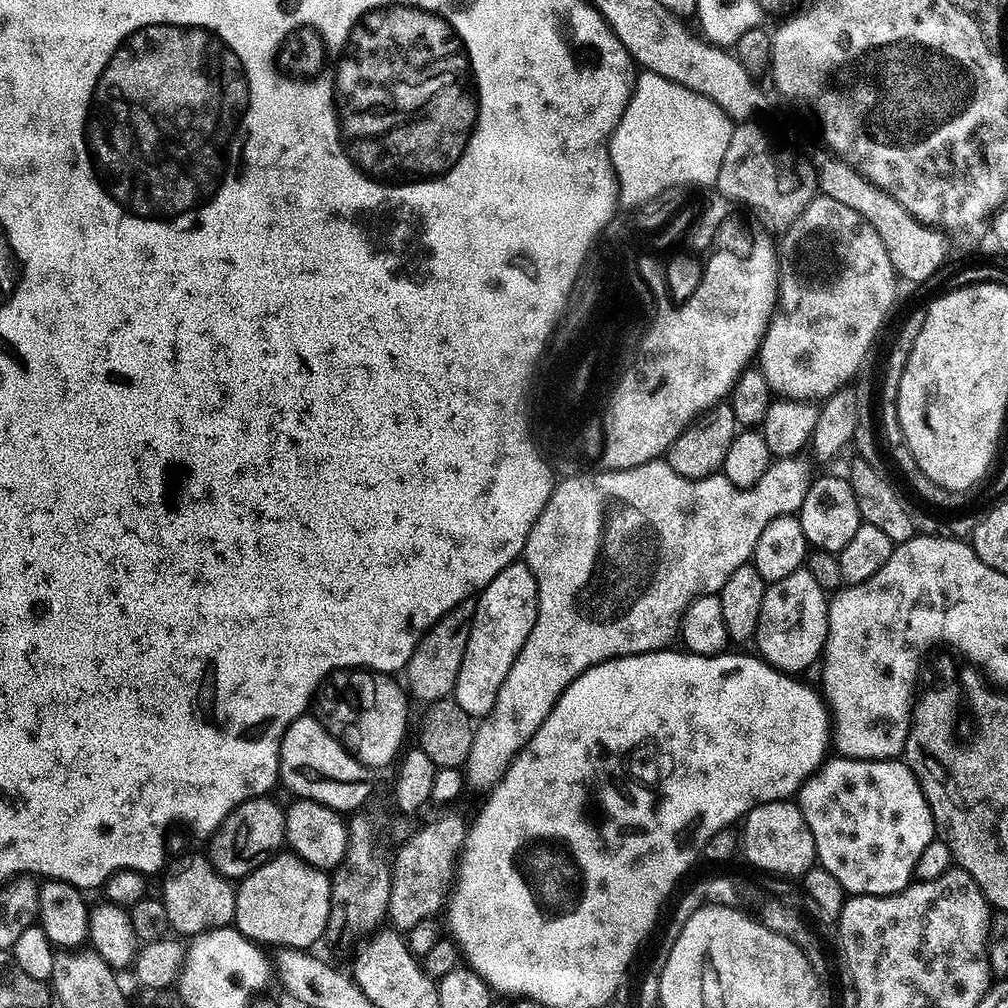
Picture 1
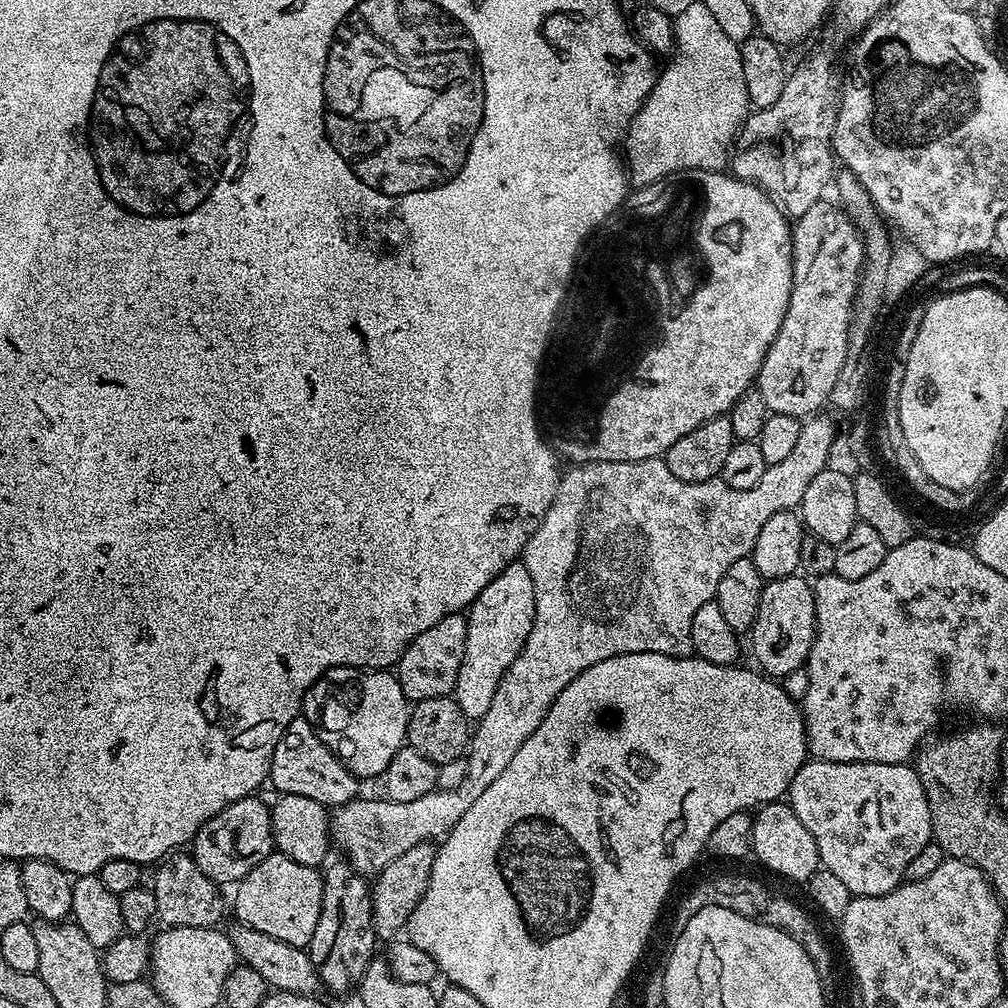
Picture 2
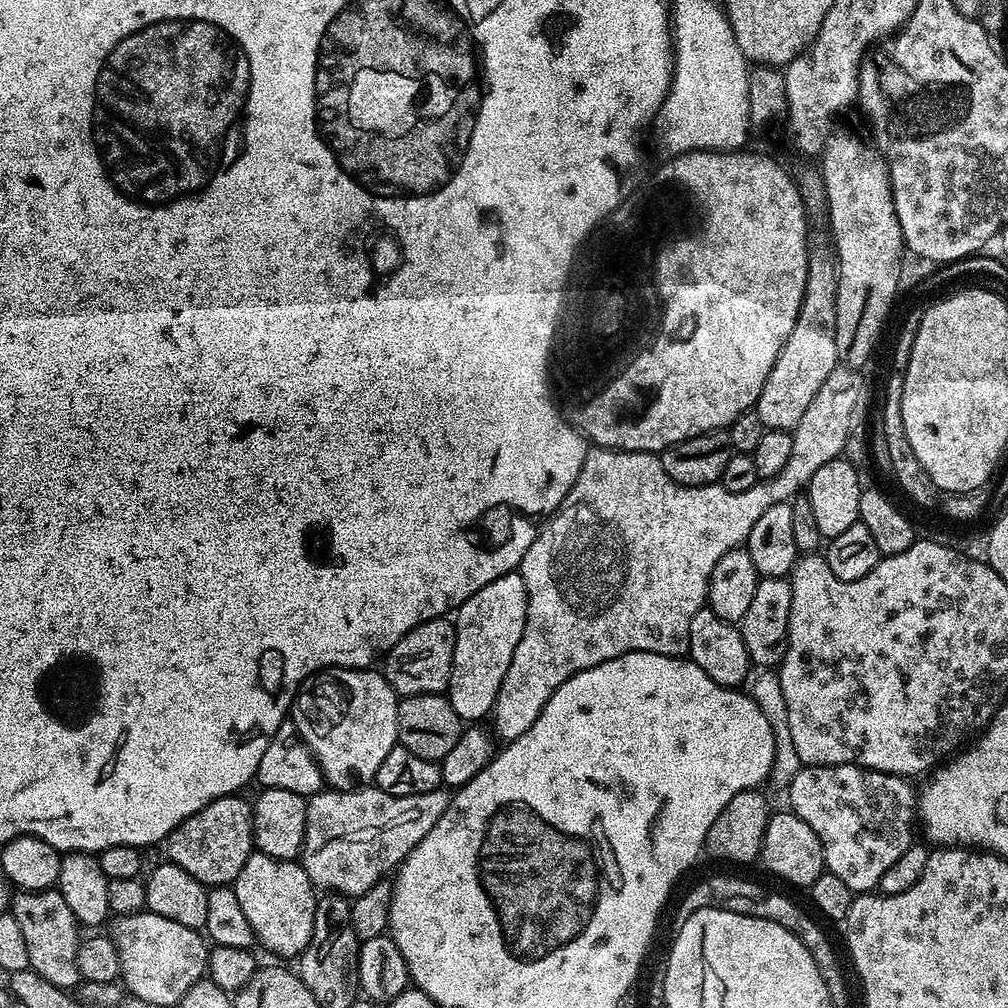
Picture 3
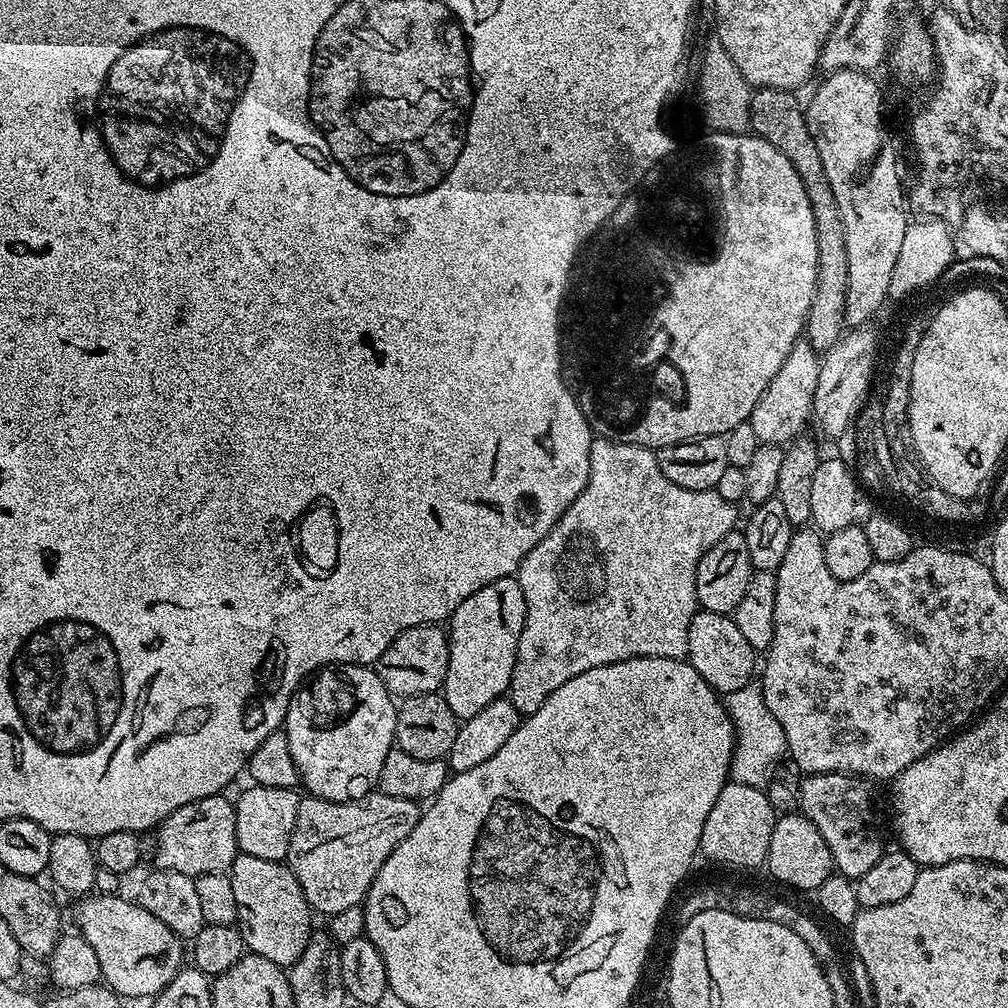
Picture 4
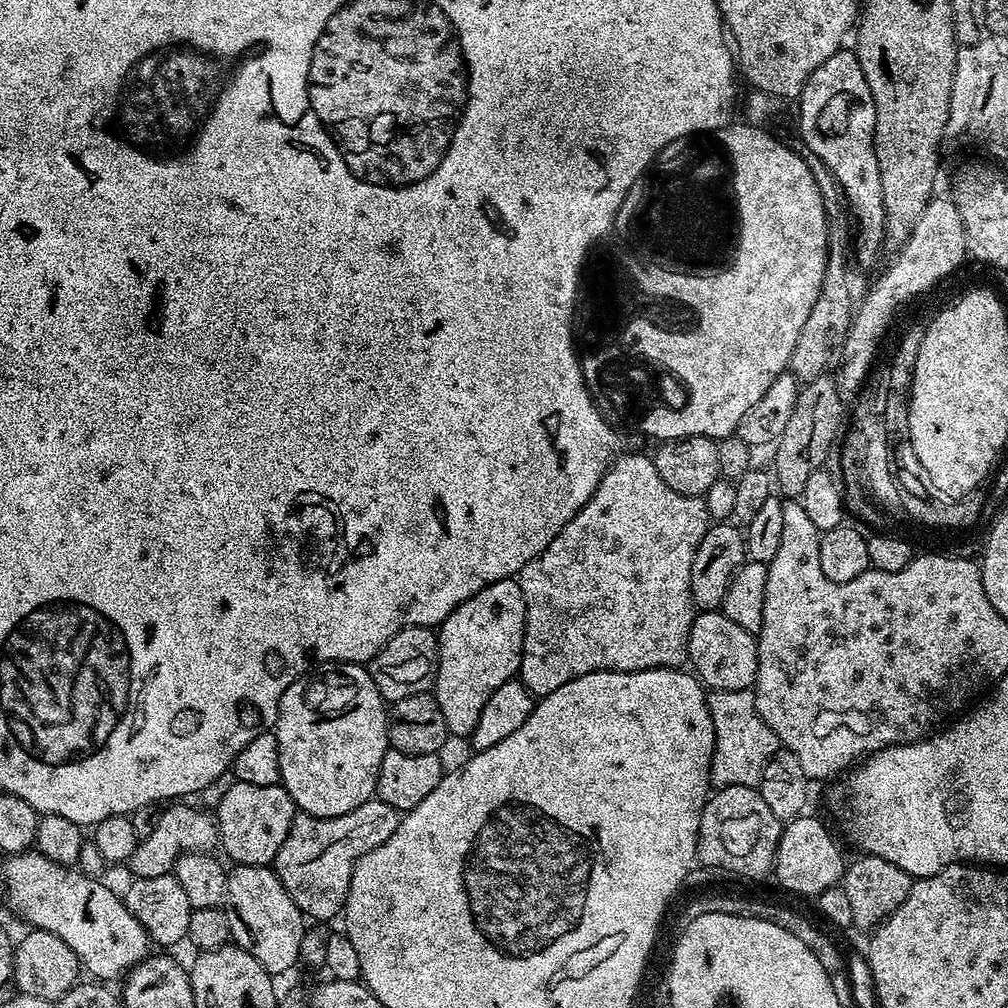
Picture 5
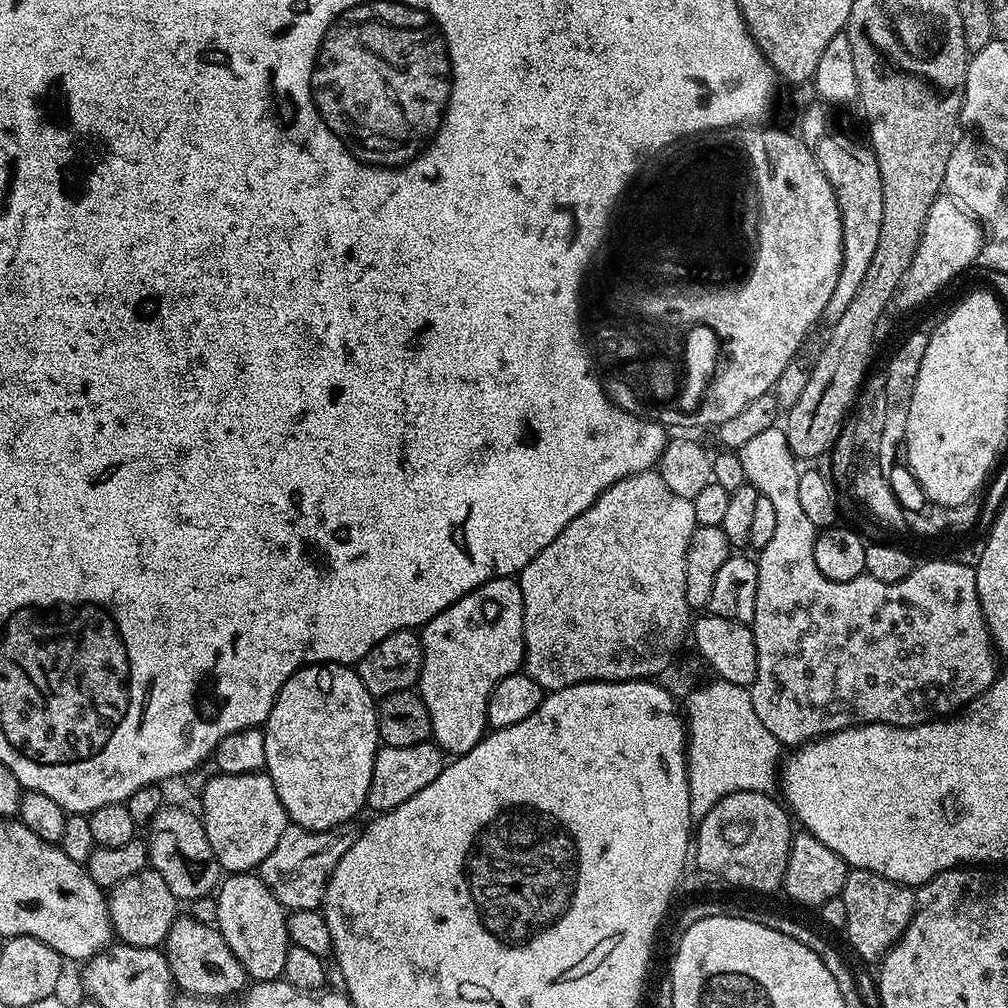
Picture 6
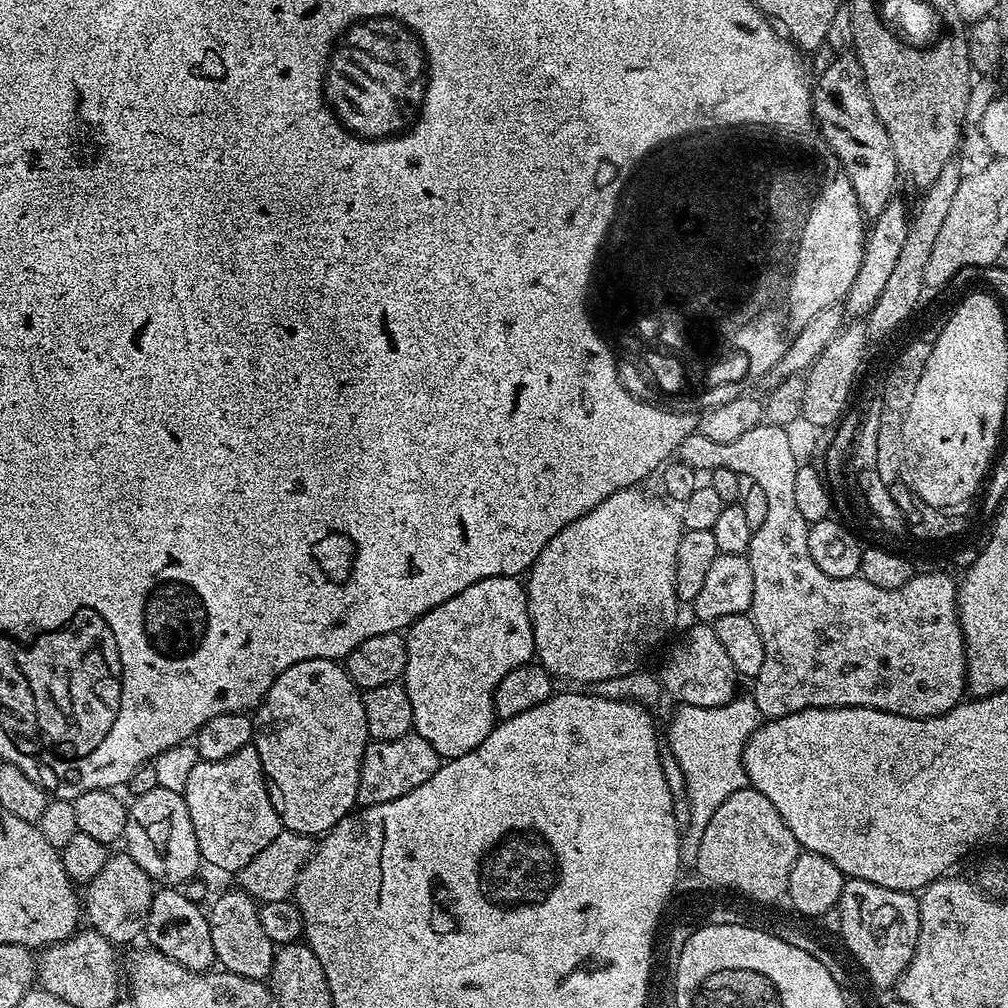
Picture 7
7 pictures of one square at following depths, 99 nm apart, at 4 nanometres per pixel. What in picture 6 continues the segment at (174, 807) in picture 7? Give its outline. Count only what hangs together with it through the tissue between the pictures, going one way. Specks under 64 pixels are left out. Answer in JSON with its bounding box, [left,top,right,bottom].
[146,806,222,902]

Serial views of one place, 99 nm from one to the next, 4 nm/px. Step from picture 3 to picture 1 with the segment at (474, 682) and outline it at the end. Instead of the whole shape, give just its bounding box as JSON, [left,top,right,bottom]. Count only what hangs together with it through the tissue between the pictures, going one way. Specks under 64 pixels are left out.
[454,562,538,718]

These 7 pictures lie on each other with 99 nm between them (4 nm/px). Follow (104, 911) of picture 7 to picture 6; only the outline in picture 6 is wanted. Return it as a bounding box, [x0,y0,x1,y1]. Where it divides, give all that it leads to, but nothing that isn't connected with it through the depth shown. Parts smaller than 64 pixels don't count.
[107,870,178,948]

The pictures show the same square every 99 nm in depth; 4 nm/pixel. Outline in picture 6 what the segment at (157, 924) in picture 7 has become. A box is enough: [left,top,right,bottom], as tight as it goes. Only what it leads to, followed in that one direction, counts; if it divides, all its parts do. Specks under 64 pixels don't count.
[162,914,249,1000]

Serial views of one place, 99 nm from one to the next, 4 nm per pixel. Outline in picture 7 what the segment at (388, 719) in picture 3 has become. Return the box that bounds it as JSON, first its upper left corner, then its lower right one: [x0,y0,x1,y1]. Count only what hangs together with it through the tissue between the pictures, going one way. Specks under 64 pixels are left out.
[252,660,370,838]

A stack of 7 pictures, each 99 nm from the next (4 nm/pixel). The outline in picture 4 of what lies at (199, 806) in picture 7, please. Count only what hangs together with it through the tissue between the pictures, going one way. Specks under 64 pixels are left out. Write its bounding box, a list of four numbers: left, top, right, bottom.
[234,784,301,861]

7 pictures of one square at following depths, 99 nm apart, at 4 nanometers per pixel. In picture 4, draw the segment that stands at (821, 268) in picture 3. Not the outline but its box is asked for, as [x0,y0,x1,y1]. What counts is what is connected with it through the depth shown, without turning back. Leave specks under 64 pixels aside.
[747,342,821,446]

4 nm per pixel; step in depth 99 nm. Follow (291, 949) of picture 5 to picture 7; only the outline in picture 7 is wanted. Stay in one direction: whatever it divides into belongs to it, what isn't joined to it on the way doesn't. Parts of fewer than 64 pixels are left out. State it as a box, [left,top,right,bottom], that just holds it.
[206,891,274,981]

